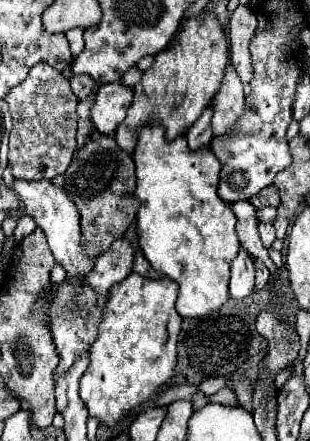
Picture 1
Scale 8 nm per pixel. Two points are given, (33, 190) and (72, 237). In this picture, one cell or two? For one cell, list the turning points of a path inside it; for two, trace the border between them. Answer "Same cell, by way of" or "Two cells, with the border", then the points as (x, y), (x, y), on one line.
Same cell, by way of (49, 213)

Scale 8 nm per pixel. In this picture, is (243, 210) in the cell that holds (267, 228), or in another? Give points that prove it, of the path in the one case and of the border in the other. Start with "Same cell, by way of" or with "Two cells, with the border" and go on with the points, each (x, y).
Two cells, with the border (259, 221), (258, 229), (260, 239), (262, 240), (264, 247), (266, 247), (266, 249), (268, 250)

